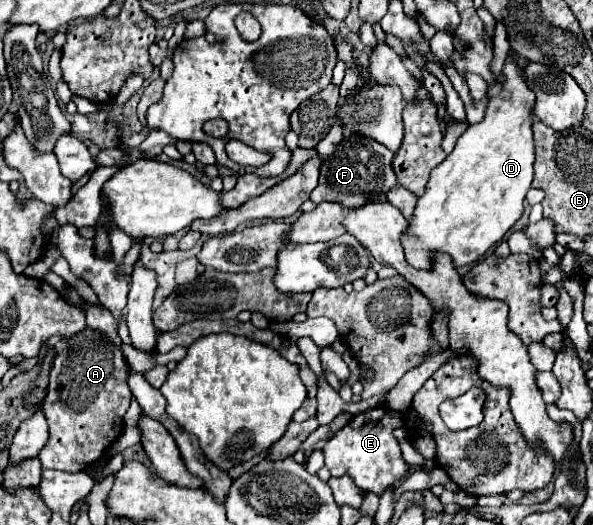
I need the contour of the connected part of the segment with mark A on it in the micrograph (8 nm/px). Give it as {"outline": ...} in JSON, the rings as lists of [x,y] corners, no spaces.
{"outline":[[[91,327],[69,337],[67,347],[57,353],[51,369],[43,411],[49,423],[49,441],[39,453],[41,467],[67,473],[87,469],[119,439],[129,403],[127,363],[121,349],[105,333]]]}

